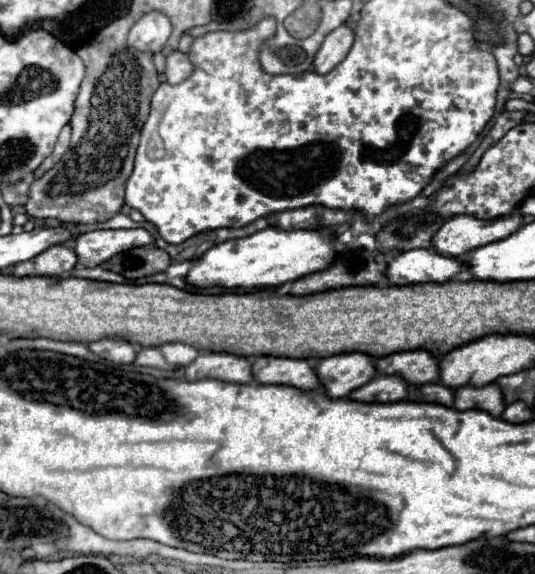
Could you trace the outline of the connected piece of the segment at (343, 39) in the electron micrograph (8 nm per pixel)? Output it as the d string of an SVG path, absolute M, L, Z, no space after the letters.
M343 24L337 30L333 30L331 34L327 34L325 42L321 44L321 48L315 54L313 66L317 74L327 74L331 72L339 62L343 62L343 58L347 56L347 52L353 46L353 30Z

